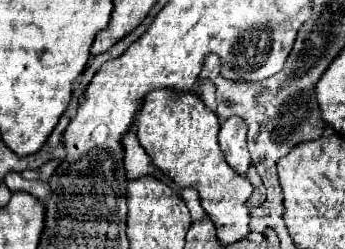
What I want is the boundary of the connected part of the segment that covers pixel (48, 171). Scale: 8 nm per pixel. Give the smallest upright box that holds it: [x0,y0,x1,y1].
[22,159,62,181]

